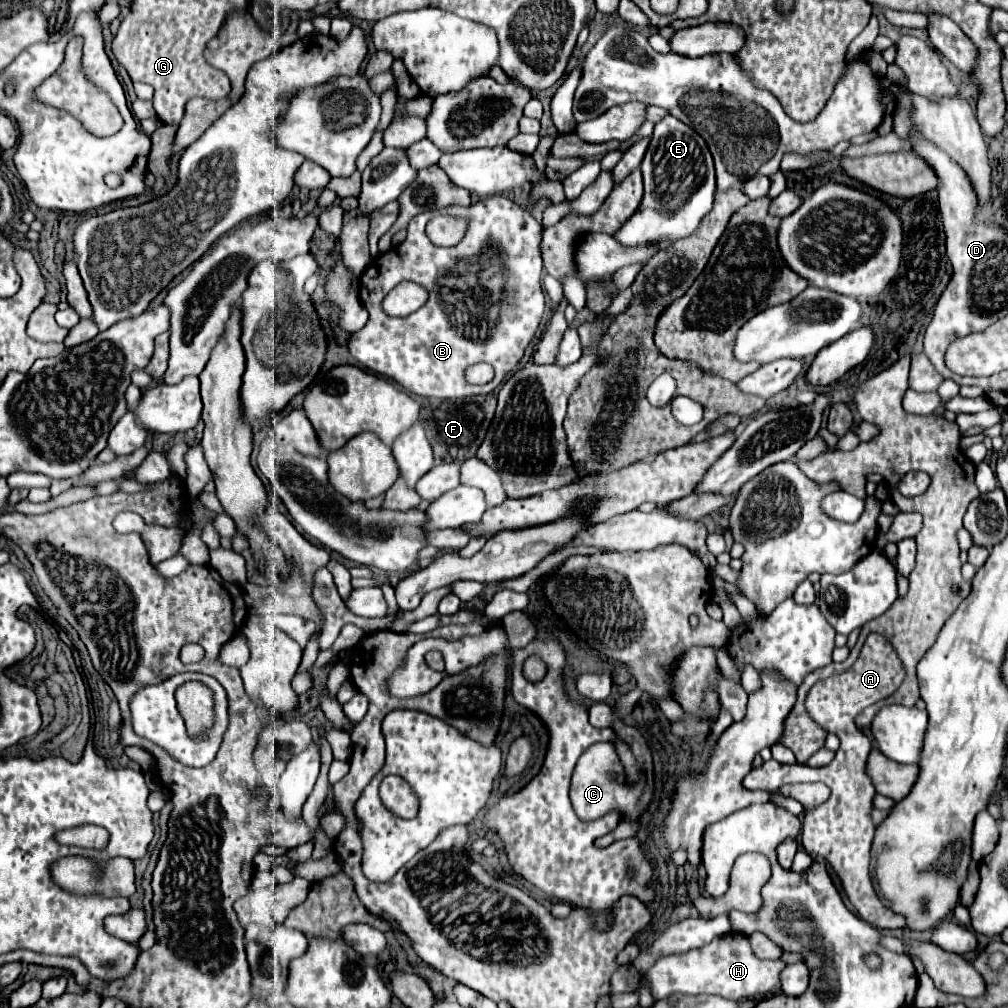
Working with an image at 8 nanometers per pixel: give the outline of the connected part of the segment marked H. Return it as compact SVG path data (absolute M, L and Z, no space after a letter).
M729 932L713 942L679 954L661 956L645 974L645 986L651 990L653 1000L665 1000L671 994L717 994L725 998L767 998L775 996L781 984L779 974L785 968L783 960L761 960L749 948L745 934Z

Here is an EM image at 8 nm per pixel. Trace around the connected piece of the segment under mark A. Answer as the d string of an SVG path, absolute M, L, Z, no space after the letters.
M869 634L857 662L841 674L835 674L831 678L825 678L817 682L805 700L807 714L825 730L839 736L841 746L833 758L831 764L821 768L809 768L799 764L781 764L777 760L763 762L761 768L753 768L745 780L743 786L749 790L779 790L785 784L799 784L799 782L823 782L831 788L829 800L825 800L821 806L815 806L813 810L805 812L805 828L801 832L801 842L805 852L813 860L827 862L835 874L841 880L841 886L857 910L857 914L877 928L905 928L905 916L893 912L883 904L879 894L873 888L873 880L869 874L871 866L871 844L875 836L875 824L871 820L873 810L873 798L875 798L875 786L867 774L867 758L873 748L871 740L855 726L855 716L871 706L873 702L881 702L887 696L891 696L899 684L903 682L905 670L901 660L897 658L893 646L881 636L881 634Z

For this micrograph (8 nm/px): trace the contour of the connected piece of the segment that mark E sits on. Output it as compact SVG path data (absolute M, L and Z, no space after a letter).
M665 116L655 124L649 150L641 162L645 196L639 212L615 234L623 246L637 246L659 240L679 240L689 236L711 210L715 196L715 168L705 140L681 120Z

